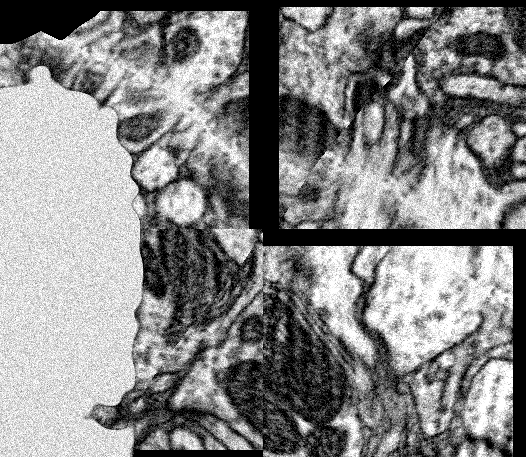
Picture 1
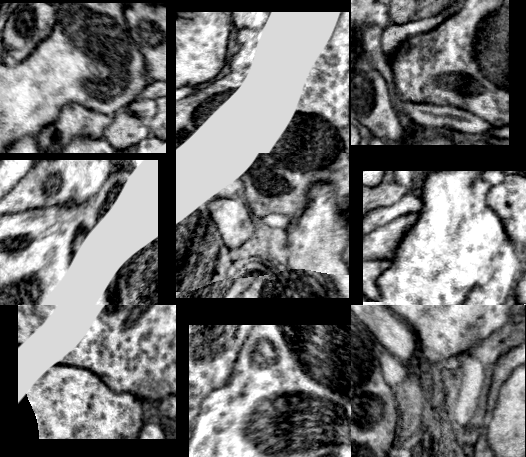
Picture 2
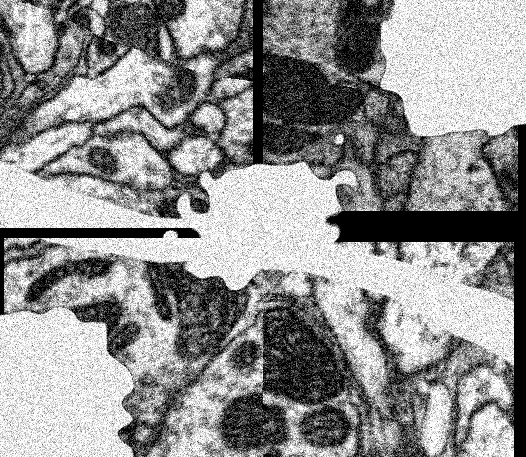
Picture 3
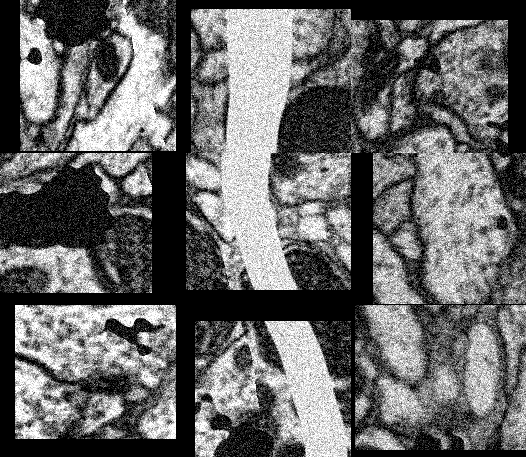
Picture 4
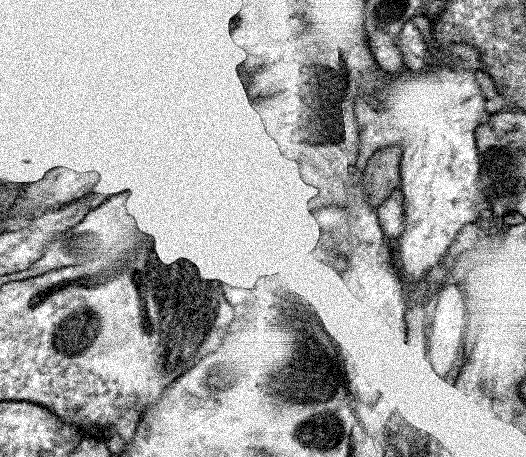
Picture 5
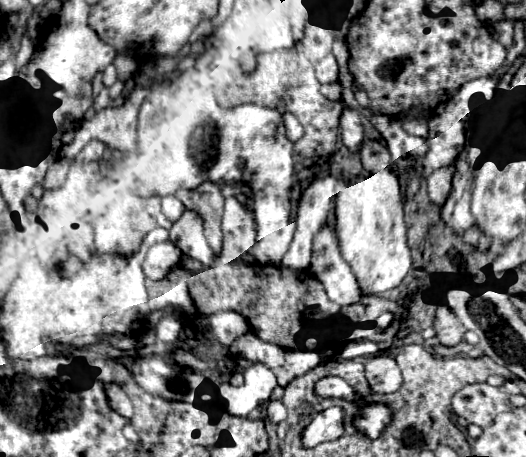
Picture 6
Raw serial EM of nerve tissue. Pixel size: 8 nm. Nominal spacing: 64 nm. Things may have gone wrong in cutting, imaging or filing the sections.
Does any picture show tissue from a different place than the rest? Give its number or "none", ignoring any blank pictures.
6

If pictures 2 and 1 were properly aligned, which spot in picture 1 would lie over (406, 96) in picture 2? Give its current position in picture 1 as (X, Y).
(432, 64)

